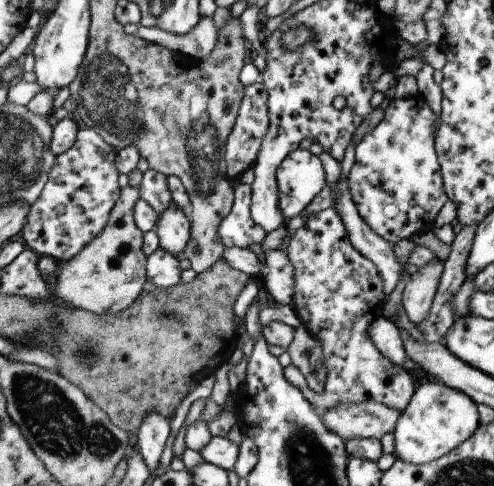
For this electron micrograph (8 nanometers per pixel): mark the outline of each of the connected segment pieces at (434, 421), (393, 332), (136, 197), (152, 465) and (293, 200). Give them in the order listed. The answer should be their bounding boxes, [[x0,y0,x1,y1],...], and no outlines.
[[393,380,477,464],[367,316,406,366],[56,186,148,315],[137,412,169,470],[278,148,325,221]]

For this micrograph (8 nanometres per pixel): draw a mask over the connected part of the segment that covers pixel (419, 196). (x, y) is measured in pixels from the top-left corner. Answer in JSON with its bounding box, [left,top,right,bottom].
[346,94,448,245]

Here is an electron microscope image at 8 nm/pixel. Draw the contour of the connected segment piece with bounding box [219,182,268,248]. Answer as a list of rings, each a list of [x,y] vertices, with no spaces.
[[[241,183],[237,189],[236,199],[229,216],[219,227],[219,234],[225,248],[239,246],[249,248],[251,244],[262,245],[268,232],[253,220],[251,212],[252,185]]]

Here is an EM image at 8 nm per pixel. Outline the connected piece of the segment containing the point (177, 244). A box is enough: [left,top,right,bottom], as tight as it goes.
[155,204,192,257]

